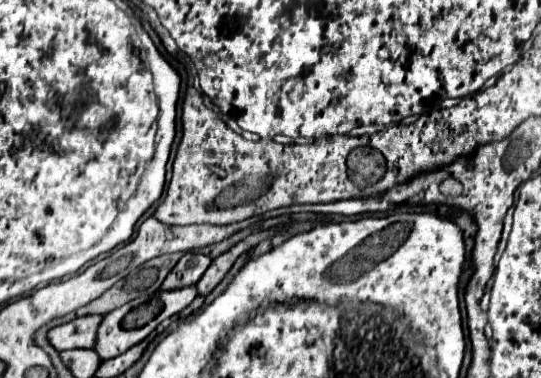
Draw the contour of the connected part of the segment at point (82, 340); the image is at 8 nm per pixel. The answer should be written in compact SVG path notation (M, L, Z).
M86 315L86 317L76 317L70 323L52 327L48 331L48 343L56 351L64 349L92 349L94 347L94 335L96 327L102 321L100 315Z

